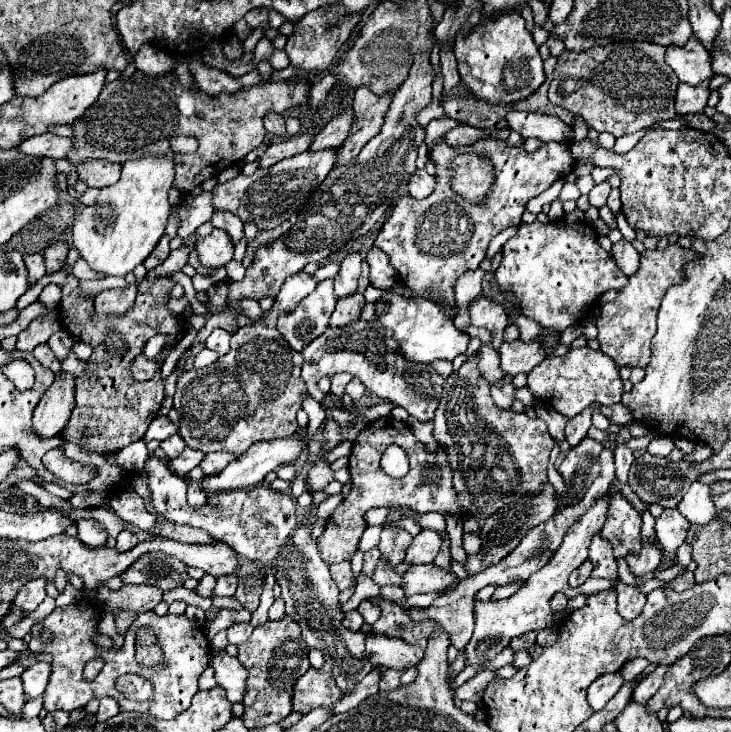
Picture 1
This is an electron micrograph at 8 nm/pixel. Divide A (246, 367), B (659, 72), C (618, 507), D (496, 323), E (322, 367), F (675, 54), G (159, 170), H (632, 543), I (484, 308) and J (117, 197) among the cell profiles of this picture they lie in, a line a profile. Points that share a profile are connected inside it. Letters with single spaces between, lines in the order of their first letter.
A
B
C H
D I
E
F
G J

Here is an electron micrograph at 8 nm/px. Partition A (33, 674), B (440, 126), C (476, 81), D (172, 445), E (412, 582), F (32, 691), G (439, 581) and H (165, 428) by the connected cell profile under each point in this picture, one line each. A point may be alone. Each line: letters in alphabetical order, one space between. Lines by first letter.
A F
B
C
D
E G
H

